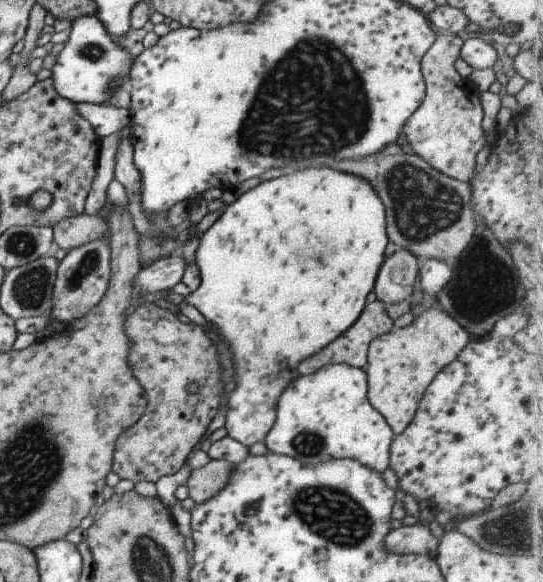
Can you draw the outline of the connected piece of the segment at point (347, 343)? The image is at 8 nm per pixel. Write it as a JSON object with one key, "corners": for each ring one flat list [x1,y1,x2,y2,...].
{"corners":[[378,299,366,304,360,312,360,316,356,318,356,322,352,323,352,326,345,330,340,336,337,336,328,344,324,346,322,350,318,350,316,354,312,354,310,358,304,358,304,362,300,362,300,366,296,366,298,374,302,376,312,374,324,366,332,363,344,363,348,366,361,368,367,361,367,348,372,338,379,337,380,334,386,334,386,332,392,329,392,322,387,315,386,306]]}

